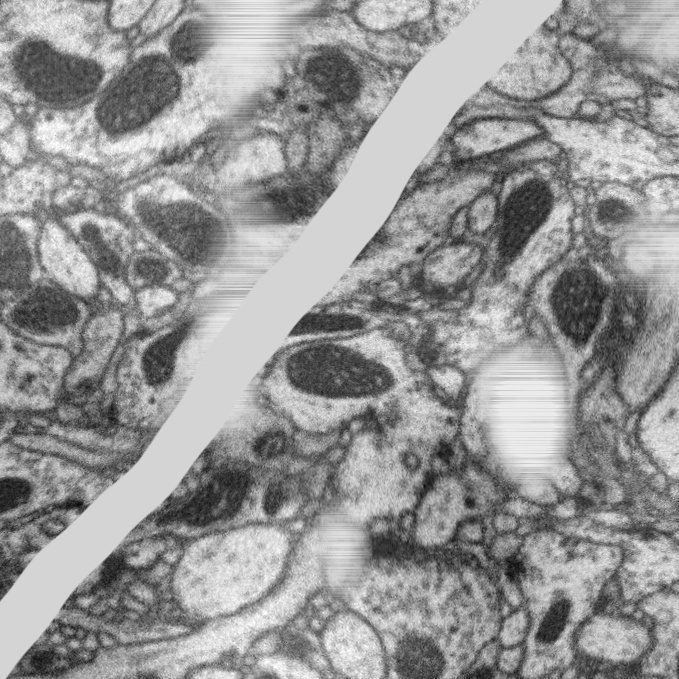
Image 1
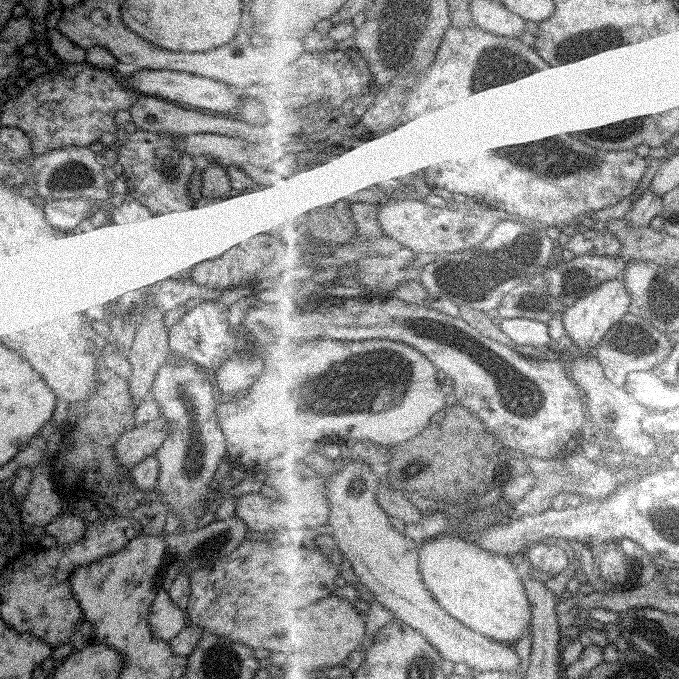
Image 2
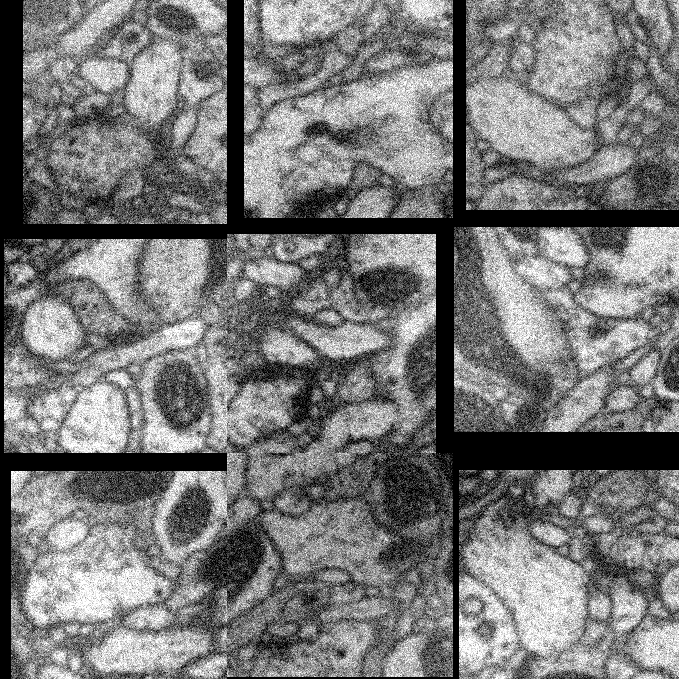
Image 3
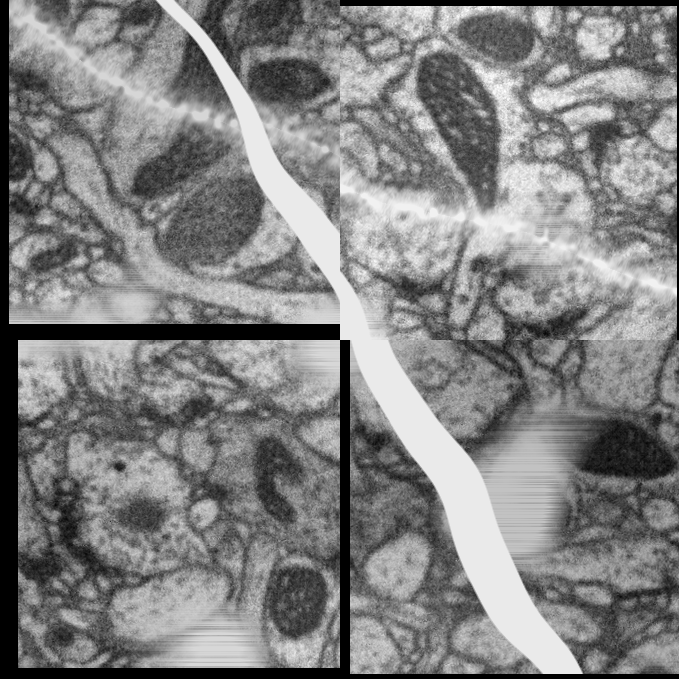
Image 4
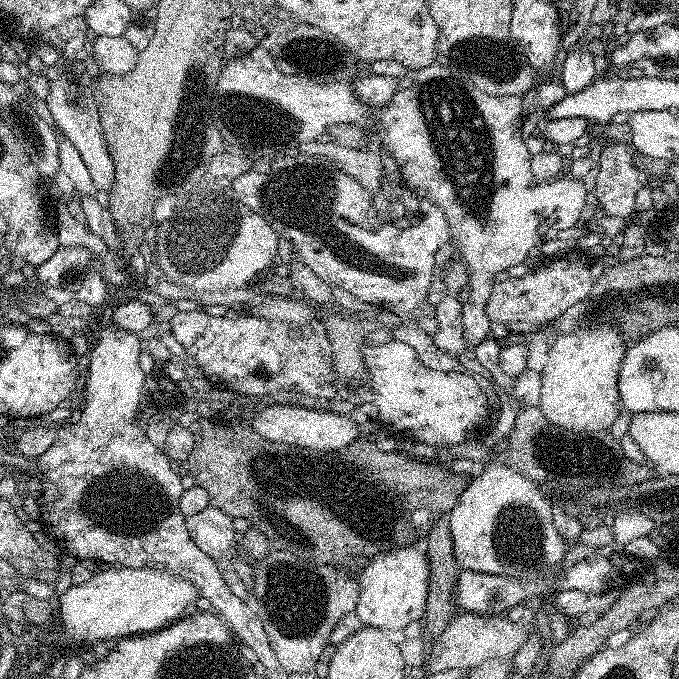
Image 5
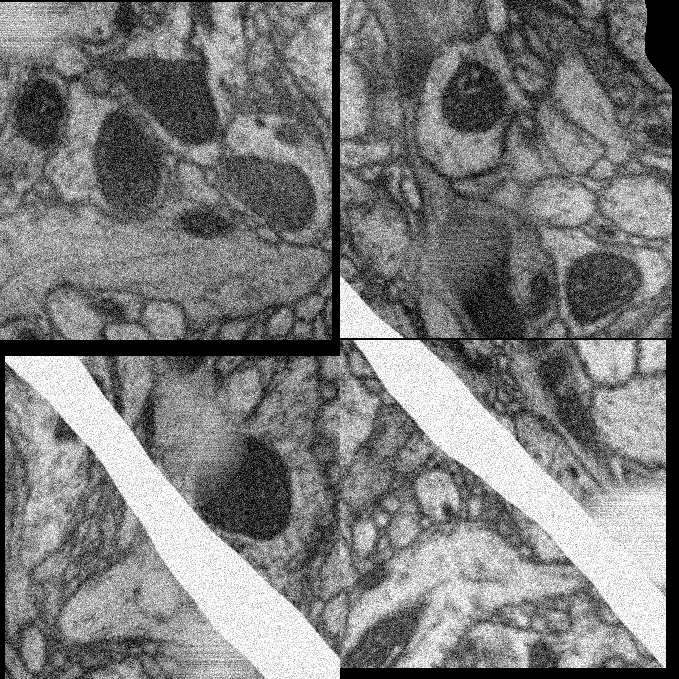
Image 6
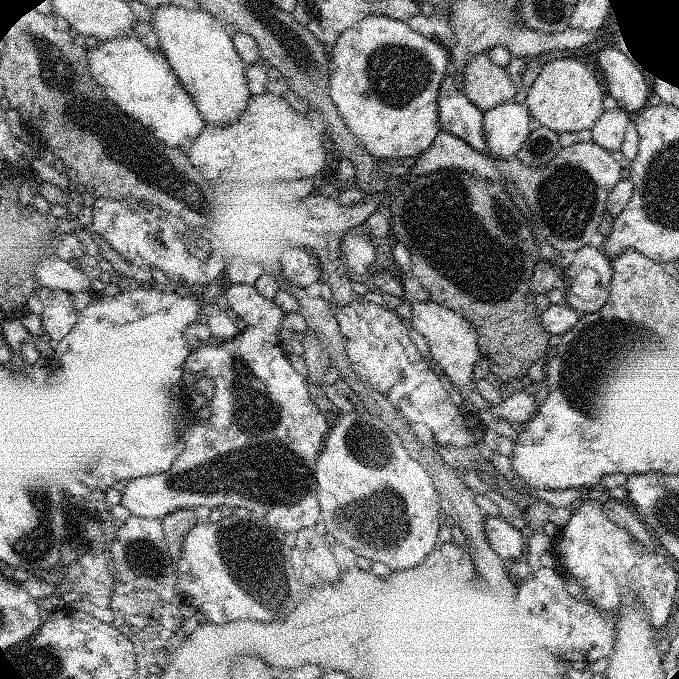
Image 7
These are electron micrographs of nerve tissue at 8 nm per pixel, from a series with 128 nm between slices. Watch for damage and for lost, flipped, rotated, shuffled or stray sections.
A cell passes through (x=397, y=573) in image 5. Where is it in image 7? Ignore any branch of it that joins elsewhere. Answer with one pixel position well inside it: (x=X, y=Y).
(x=507, y=128)

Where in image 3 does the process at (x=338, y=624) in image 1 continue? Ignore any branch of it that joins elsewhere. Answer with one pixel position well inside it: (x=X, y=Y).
(x=94, y=433)

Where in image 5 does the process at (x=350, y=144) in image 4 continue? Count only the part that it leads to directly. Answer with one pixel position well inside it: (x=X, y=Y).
(x=363, y=164)

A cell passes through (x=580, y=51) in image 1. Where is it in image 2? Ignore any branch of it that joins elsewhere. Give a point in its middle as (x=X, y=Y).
(x=337, y=75)

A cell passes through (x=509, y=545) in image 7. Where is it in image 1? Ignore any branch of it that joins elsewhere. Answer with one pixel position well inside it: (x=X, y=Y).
(x=149, y=302)

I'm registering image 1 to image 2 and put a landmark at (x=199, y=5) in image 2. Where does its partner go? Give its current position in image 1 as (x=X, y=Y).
(x=462, y=7)

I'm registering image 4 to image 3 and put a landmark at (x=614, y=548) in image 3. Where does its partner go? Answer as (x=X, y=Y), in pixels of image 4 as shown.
(x=553, y=303)

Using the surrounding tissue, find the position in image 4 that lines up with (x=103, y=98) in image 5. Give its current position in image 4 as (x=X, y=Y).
(x=101, y=115)

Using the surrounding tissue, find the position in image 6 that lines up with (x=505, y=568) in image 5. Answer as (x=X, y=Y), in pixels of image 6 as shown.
(x=488, y=107)

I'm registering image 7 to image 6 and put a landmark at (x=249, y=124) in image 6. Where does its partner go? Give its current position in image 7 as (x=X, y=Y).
(x=330, y=452)

